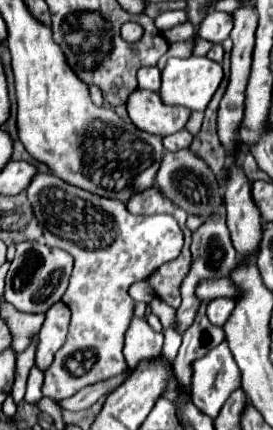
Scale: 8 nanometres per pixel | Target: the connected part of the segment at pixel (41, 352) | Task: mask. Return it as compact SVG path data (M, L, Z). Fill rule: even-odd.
M62 301L54 303L54 307L50 307L50 311L46 313L46 321L40 329L40 343L36 349L36 367L40 371L46 371L50 367L56 351L64 345L68 323L70 309Z

